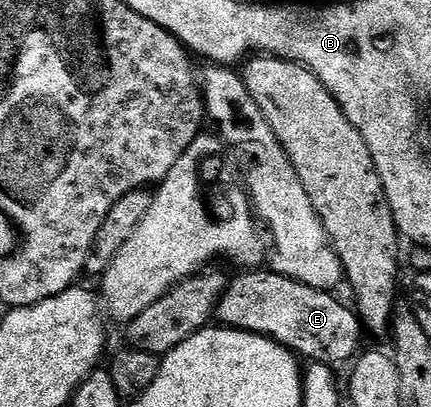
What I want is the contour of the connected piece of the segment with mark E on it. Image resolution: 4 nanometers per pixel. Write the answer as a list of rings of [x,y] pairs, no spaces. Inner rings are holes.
[[[244,270],[236,275],[240,276],[233,275],[229,279],[228,288],[222,294],[220,305],[216,308],[215,319],[223,327],[269,336],[296,353],[297,357],[313,364],[347,365],[361,351],[360,343],[363,342],[364,336],[366,337],[366,329],[360,317],[356,315],[355,307],[348,305],[347,308],[336,294],[314,290],[314,286],[302,286],[302,282],[294,282],[294,278],[286,278],[271,270]]]

